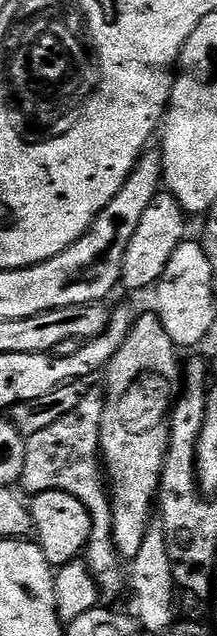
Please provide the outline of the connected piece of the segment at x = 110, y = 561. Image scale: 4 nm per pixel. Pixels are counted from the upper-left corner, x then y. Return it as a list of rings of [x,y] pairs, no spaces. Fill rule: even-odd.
[[[101,388],[83,392],[80,404],[73,411],[68,411],[64,419],[52,423],[44,431],[36,431],[36,435],[26,438],[26,450],[24,451],[24,471],[22,472],[21,488],[26,488],[30,495],[43,493],[44,491],[64,491],[68,495],[76,495],[84,507],[88,507],[88,515],[92,519],[92,527],[95,532],[91,533],[84,550],[84,560],[96,579],[99,590],[106,593],[122,593],[128,589],[128,573],[122,569],[118,548],[112,535],[112,507],[110,506],[110,493],[107,482],[104,480],[104,465],[100,460],[102,447],[102,420],[104,419],[104,407],[106,399]]]

